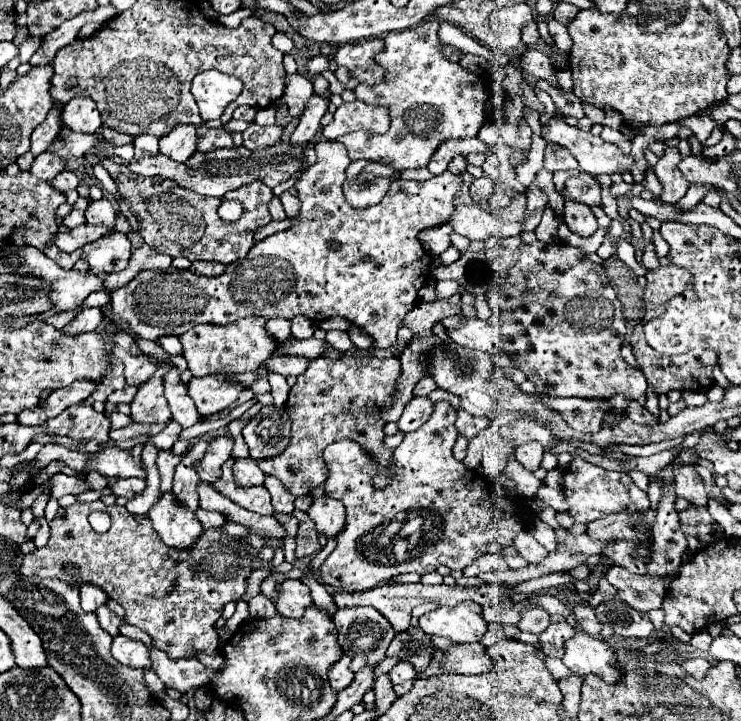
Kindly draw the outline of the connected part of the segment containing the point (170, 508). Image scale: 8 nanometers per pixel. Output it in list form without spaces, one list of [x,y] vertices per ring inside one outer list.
[[[172,492],[158,498],[154,508],[148,512],[148,518],[152,520],[162,542],[174,550],[190,550],[202,534],[202,524],[196,514],[186,510],[182,504],[178,506]]]

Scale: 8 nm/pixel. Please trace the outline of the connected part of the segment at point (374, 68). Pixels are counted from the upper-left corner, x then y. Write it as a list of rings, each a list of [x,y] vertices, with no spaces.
[[[364,40],[364,42],[352,42],[338,48],[334,62],[338,66],[346,66],[350,76],[356,78],[360,84],[378,84],[384,80],[384,70],[374,62],[374,54],[382,50],[382,40]]]

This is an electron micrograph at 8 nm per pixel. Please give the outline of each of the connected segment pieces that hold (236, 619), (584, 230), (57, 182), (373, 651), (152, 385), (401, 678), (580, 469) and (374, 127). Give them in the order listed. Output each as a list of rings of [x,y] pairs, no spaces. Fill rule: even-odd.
[[[238,602],[234,616],[230,620],[226,620],[226,626],[224,628],[228,628],[234,634],[246,620],[248,620],[248,604],[246,602]]]
[[[572,200],[566,202],[564,222],[574,234],[578,234],[582,238],[588,238],[598,230],[598,222],[596,222],[596,216],[592,214],[590,206],[582,206],[580,202],[572,202]]]
[[[64,170],[62,174],[58,174],[58,178],[52,178],[50,180],[50,186],[60,190],[60,192],[66,192],[66,190],[72,190],[78,186],[78,176],[70,170]]]
[[[346,606],[346,608],[338,608],[334,614],[334,624],[338,630],[338,642],[342,646],[342,650],[352,656],[352,670],[358,672],[368,664],[378,664],[384,660],[386,650],[394,638],[394,628],[390,626],[390,622],[374,608],[370,606]]]
[[[160,366],[156,374],[138,388],[132,400],[132,422],[138,424],[164,424],[170,420],[170,408],[164,398],[162,376],[170,366]]]
[[[398,662],[388,674],[390,674],[392,684],[402,684],[406,680],[414,680],[416,670],[414,670],[414,666],[410,666],[410,662]]]
[[[576,456],[564,472],[564,496],[568,500],[570,516],[574,518],[574,522],[580,522],[580,524],[598,520],[604,514],[612,514],[612,512],[630,514],[632,526],[636,526],[636,550],[632,550],[632,558],[650,562],[652,542],[650,542],[650,536],[648,536],[648,530],[646,530],[642,518],[638,516],[640,512],[646,512],[650,508],[650,500],[648,500],[648,494],[642,492],[626,472],[610,472],[610,470],[594,466],[590,462],[586,462],[584,458]]]
[[[360,100],[344,102],[336,112],[334,120],[322,128],[322,136],[326,140],[336,140],[342,134],[350,134],[356,130],[372,130],[376,134],[386,134],[390,128],[388,110],[382,106],[368,106]]]

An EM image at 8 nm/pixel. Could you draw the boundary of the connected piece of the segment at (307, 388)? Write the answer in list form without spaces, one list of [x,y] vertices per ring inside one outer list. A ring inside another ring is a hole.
[[[318,358],[312,360],[306,372],[298,376],[296,386],[290,390],[286,400],[286,412],[292,420],[292,442],[284,450],[282,456],[258,462],[260,470],[268,476],[274,476],[282,482],[282,486],[294,496],[306,496],[314,488],[326,482],[328,468],[322,458],[322,450],[342,438],[356,440],[374,462],[380,466],[380,474],[372,478],[374,486],[380,490],[386,488],[392,480],[392,474],[386,470],[394,464],[392,450],[384,446],[384,420],[376,414],[376,410],[390,408],[392,396],[396,392],[396,382],[402,374],[398,358]]]

